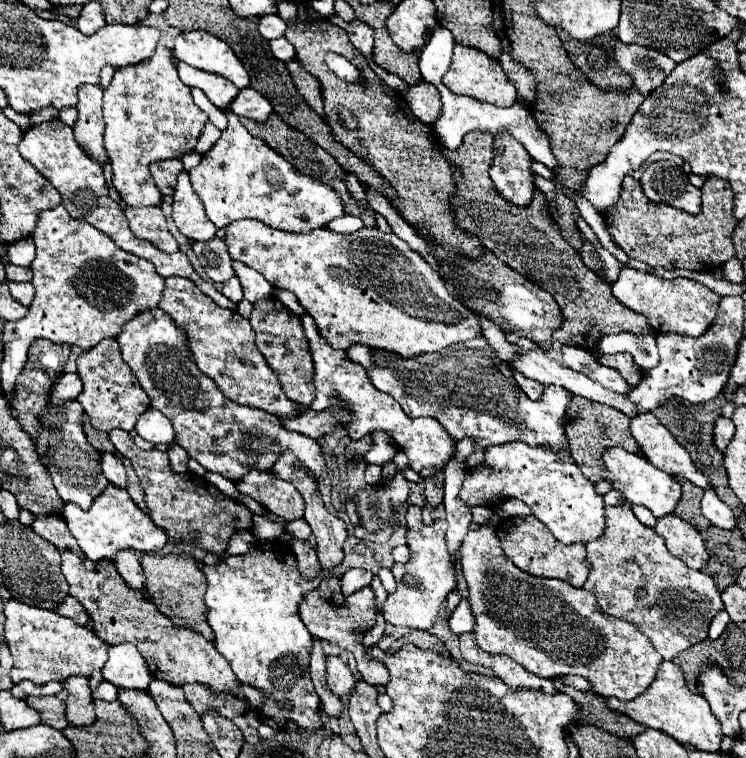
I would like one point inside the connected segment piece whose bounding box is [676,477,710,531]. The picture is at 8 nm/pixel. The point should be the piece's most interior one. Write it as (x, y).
(688, 508)

